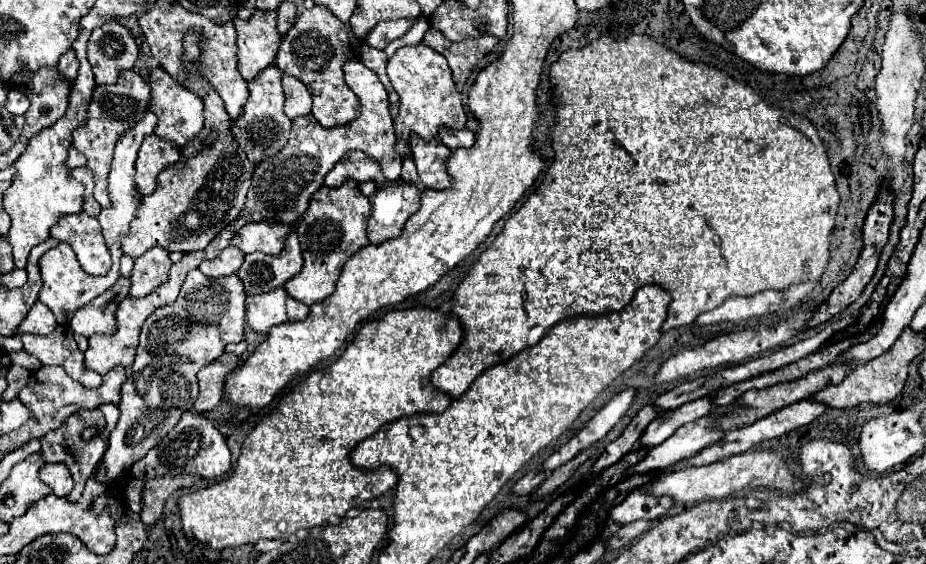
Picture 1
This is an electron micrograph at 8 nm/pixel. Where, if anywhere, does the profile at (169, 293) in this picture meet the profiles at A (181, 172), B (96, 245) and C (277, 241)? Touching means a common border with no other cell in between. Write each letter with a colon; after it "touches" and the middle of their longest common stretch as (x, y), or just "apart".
A: touches (209, 243)
B: apart
C: touches (233, 237)

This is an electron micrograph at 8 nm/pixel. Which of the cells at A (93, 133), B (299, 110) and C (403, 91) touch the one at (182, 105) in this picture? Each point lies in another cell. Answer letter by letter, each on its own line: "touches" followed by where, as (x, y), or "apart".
A: touches (149, 94)
B: apart
C: apart

